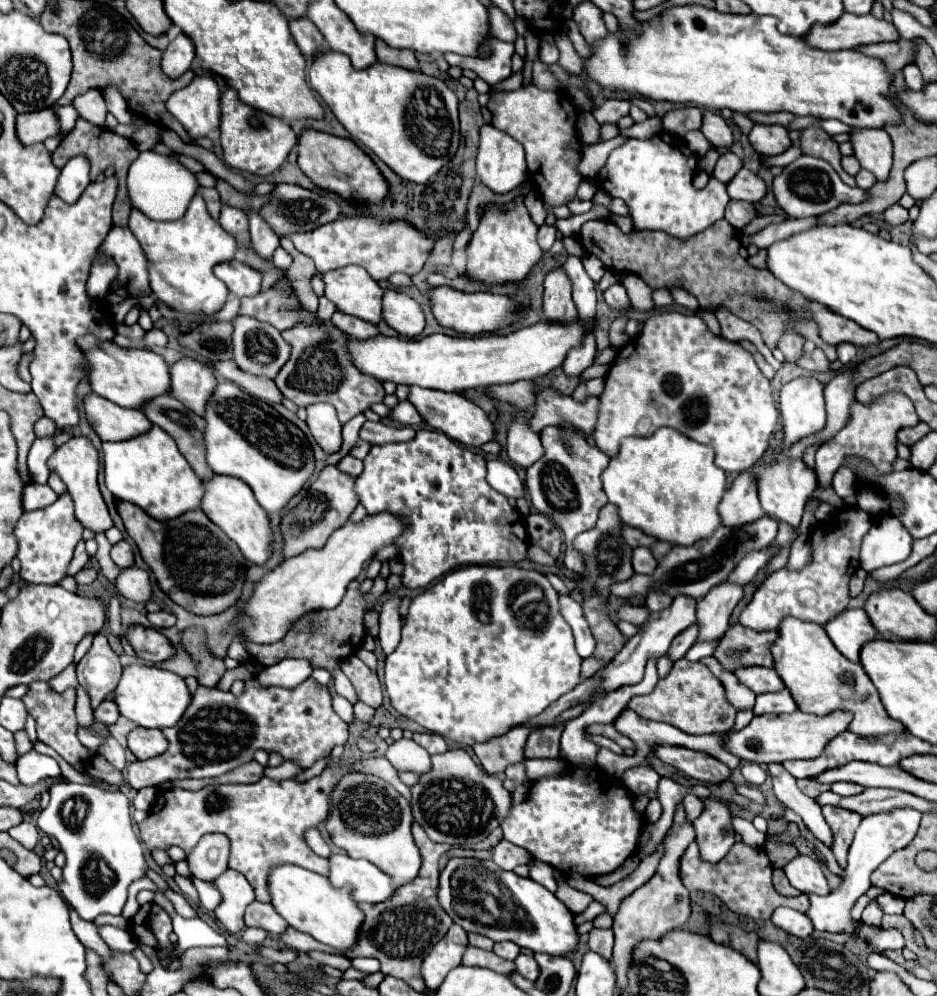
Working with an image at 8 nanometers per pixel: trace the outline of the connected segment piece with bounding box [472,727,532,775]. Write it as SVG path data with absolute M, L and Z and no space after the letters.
M516 727L506 735L500 735L500 739L490 739L488 743L474 743L472 749L482 763L482 769L488 771L488 775L498 775L504 773L508 765L522 761L524 745L530 731L532 729Z

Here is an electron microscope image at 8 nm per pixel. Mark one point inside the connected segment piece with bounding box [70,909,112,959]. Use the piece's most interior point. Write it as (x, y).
(85, 931)

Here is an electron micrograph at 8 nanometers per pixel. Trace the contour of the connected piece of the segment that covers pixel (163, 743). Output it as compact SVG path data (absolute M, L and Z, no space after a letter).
M136 727L128 735L128 749L136 755L136 759L152 759L168 749L168 739L160 729Z

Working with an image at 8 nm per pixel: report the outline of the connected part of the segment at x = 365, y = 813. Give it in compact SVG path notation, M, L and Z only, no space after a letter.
M368 773L346 775L332 793L330 817L326 821L326 829L330 833L332 843L336 847L344 849L350 857L366 859L366 861L374 863L376 867L380 867L392 879L392 883L396 883L396 889L406 883L412 883L420 871L420 853L412 839L410 825L412 825L412 813L410 813L408 801L392 785L388 785L386 781L382 781L376 775L368 775Z

